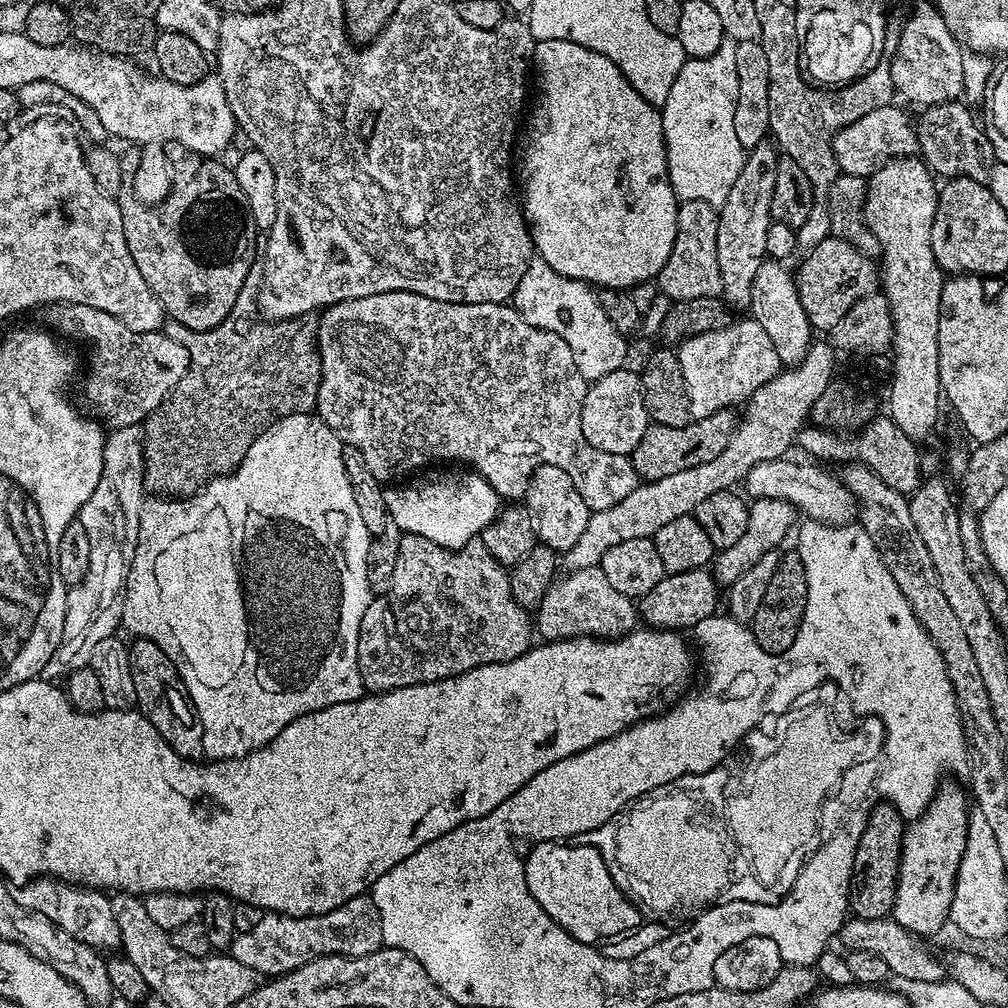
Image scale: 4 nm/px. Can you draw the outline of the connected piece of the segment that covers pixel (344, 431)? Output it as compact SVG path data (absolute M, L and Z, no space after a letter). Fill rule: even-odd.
M386 292L329 304L319 316L320 320L316 324L316 351L320 353L320 385L316 395L315 415L326 422L330 430L334 430L341 444L362 450L362 458L366 458L366 466L377 482L396 482L409 474L431 469L435 460L444 460L440 462L467 466L488 482L505 501L516 502L528 489L528 479L535 468L539 464L549 464L570 474L570 482L574 482L578 494L582 494L582 502L586 502L589 513L610 510L610 506L622 502L638 487L638 473L628 456L606 454L590 446L590 442L586 442L582 434L582 402L588 393L589 381L578 374L578 365L574 363L574 354L570 354L570 346L566 346L566 342L562 342L558 334L550 334L550 330L530 326L530 322L523 320L516 309L507 303L455 304L434 301L433 298L413 292Z

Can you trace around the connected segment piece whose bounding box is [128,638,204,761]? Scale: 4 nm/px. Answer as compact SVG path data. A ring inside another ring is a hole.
M136 638L128 649L130 674L134 678L136 691L135 707L143 712L146 719L162 734L162 738L185 760L199 761L204 756L202 726L196 717L188 693L184 687L181 669L172 665L172 660L156 645L152 638Z

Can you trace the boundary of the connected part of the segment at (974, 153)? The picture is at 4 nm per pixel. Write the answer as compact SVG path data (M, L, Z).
M946 100L925 107L921 112L924 113L920 120L918 116L918 146L924 163L933 173L943 178L965 176L987 184L994 163L992 144L988 141L987 131L976 125L973 109L960 100Z

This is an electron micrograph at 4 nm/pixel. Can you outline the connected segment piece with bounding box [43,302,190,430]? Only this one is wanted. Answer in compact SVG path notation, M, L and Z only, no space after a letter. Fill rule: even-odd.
M61 302L58 304L51 304L48 307L43 309L44 312L44 320L47 324L47 327L51 329L59 330L68 335L68 336L80 336L84 340L88 340L92 342L92 361L88 364L88 377L84 380L84 396L86 399L92 403L92 408L97 417L102 418L103 423L107 425L109 429L116 428L125 428L126 426L130 426L131 424L139 425L141 422L147 421L148 417L152 415L153 412L156 411L157 408L160 407L161 404L164 403L165 400L171 396L172 392L178 386L178 382L182 382L182 378L186 374L186 370L190 366L190 354L186 350L186 346L184 343L179 340L175 335L173 336L164 336L165 333L163 331L159 332L135 332L134 330L130 330L127 328L125 324L122 323L118 318L114 318L110 314L107 314L106 311L102 310L94 310L93 308L87 308L86 306L82 306L78 303L67 303Z

